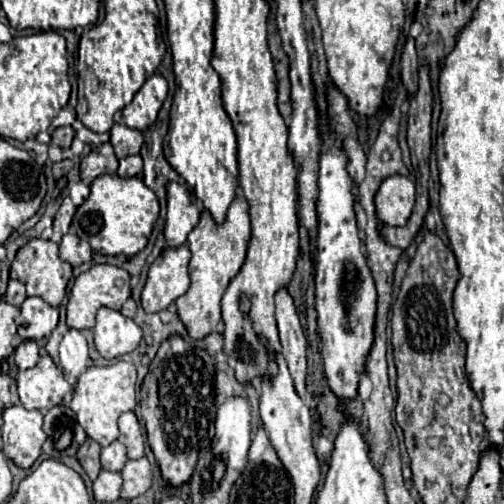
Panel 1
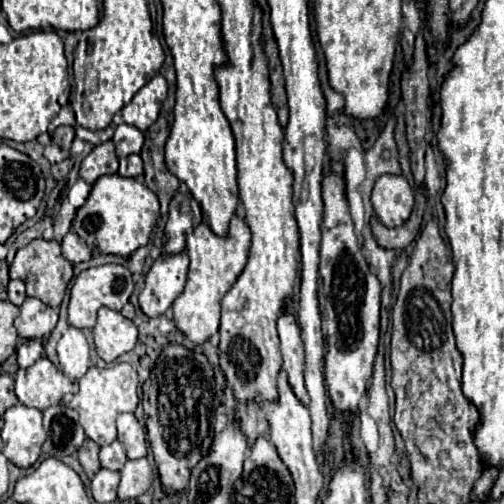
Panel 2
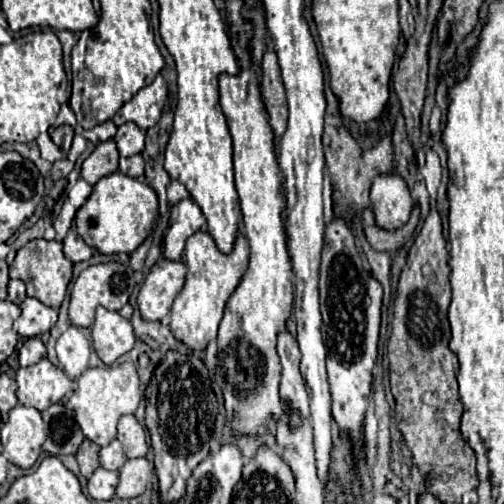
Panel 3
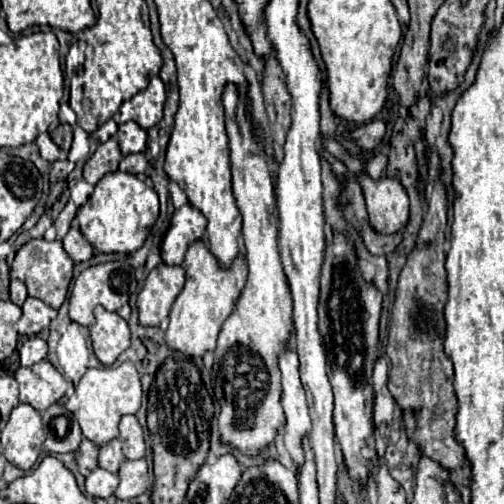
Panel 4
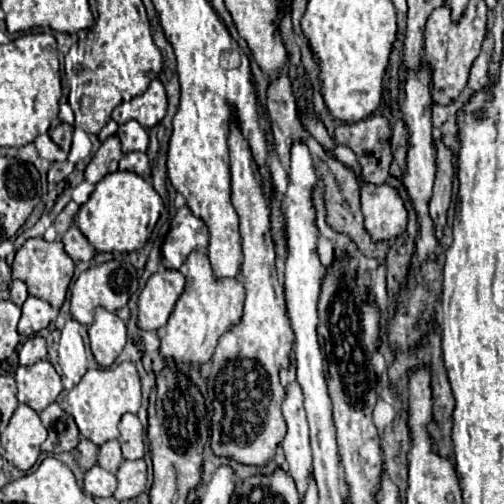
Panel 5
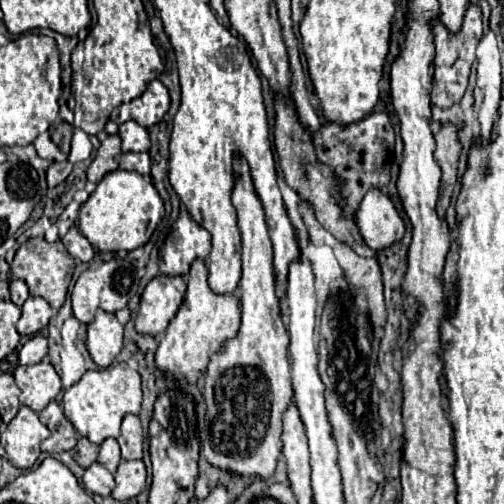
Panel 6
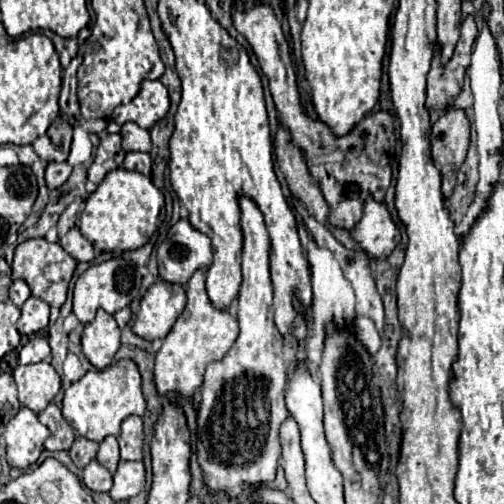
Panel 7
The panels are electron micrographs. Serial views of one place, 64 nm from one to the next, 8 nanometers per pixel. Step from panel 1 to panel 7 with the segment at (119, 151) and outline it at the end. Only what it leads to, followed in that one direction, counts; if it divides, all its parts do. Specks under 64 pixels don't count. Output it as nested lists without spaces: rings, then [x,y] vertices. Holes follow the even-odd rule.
[[[126,122],[122,126],[120,134],[122,134],[122,148],[126,152],[150,152],[152,140],[150,140],[150,132],[146,128],[140,128],[134,122]]]

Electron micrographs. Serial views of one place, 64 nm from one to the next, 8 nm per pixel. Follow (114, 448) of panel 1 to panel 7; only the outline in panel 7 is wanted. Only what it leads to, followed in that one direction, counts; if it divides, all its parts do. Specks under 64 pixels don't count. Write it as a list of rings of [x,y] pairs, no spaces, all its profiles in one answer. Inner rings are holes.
[[[108,436],[100,442],[100,450],[98,450],[98,456],[96,460],[106,466],[112,474],[116,472],[116,466],[118,466],[118,460],[120,460],[120,454],[118,454],[118,440],[116,436]]]

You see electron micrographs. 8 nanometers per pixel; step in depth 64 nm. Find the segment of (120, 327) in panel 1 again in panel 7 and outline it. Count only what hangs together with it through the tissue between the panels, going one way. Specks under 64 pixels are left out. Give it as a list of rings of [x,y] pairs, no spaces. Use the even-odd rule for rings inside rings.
[[[98,310],[96,318],[84,328],[80,348],[88,362],[96,368],[106,368],[120,346],[120,328],[112,314]]]

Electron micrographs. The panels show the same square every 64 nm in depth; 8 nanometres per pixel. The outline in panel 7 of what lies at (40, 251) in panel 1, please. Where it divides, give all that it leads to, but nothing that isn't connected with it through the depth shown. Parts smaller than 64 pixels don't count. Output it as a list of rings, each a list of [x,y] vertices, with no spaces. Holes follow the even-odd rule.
[[[32,238],[16,246],[16,254],[12,262],[12,278],[24,280],[30,286],[32,296],[44,300],[52,308],[60,308],[66,300],[66,292],[74,268],[76,268],[76,260],[68,252],[64,252],[60,244],[50,244],[44,238]]]

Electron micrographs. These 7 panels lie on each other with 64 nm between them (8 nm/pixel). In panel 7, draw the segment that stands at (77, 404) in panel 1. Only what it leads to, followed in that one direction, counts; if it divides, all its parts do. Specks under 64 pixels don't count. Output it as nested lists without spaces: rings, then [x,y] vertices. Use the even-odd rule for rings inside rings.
[[[118,360],[104,370],[90,370],[72,382],[62,400],[62,414],[68,424],[84,438],[102,442],[106,436],[120,434],[120,424],[128,416],[144,416],[146,402],[140,390],[140,372],[132,360]]]

